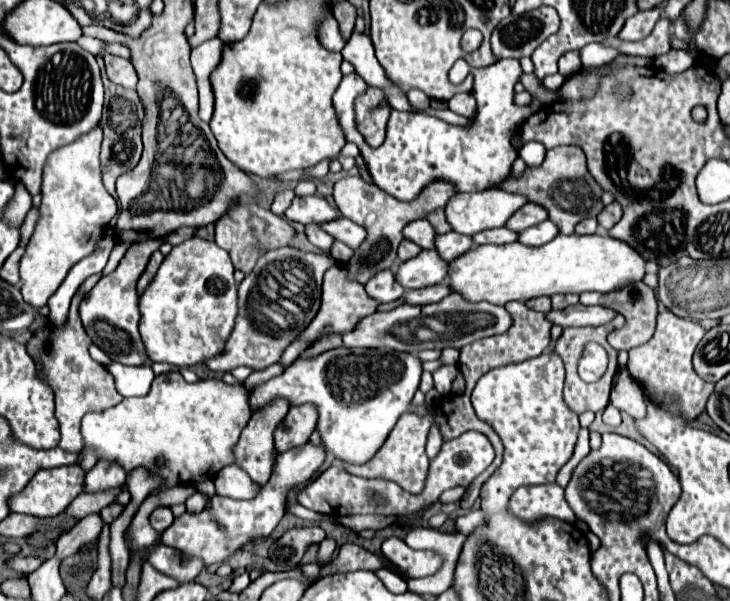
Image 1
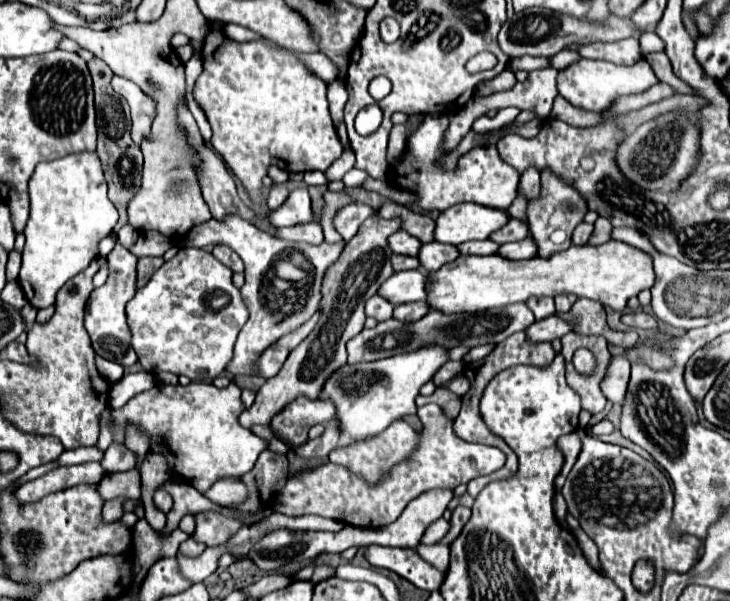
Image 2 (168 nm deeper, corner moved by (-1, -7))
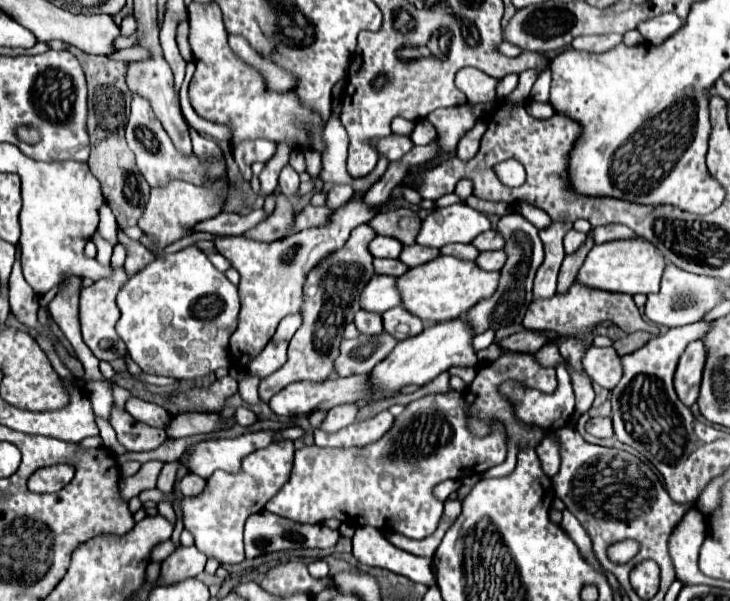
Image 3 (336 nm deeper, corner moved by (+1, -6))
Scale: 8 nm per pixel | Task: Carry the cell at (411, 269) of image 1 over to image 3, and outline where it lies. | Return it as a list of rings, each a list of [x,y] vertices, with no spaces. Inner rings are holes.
[[[373,276],[371,282],[363,288],[359,296],[361,310],[373,312],[373,314],[383,314],[389,308],[399,306],[399,290],[395,290],[395,278],[387,276]]]

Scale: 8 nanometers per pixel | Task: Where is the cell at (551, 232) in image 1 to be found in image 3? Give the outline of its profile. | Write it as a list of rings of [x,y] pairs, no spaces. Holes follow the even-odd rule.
[[[497,250],[497,252],[481,252],[477,258],[475,258],[475,264],[481,268],[481,270],[501,270],[503,268],[503,262],[505,262],[505,254],[503,250]]]

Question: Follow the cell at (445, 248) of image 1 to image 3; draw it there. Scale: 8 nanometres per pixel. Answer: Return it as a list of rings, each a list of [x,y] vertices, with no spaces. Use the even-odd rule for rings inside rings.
[[[413,244],[413,246],[403,246],[403,250],[399,254],[399,260],[405,262],[409,268],[413,268],[413,266],[425,264],[425,262],[437,258],[437,256],[439,256],[439,250],[431,250],[431,248]]]

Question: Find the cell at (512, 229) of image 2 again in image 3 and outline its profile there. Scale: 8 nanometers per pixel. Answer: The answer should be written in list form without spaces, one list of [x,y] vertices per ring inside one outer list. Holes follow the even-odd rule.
[[[487,230],[485,234],[479,234],[479,238],[475,238],[471,244],[479,252],[485,252],[485,250],[501,250],[503,248],[503,236],[497,234],[497,230]]]

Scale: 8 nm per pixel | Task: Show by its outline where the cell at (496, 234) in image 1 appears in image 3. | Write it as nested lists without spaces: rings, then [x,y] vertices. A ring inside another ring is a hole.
[[[447,244],[439,252],[455,256],[459,260],[475,260],[477,254],[479,254],[479,250],[475,250],[471,244]]]

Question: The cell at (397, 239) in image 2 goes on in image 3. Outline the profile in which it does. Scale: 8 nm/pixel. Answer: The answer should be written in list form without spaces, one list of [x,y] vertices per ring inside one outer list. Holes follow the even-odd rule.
[[[375,236],[369,242],[369,252],[373,258],[399,258],[403,244],[395,238],[387,238],[387,236]]]

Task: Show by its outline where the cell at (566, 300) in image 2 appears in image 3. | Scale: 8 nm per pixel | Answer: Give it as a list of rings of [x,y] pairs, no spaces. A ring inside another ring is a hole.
[[[589,234],[587,242],[581,246],[581,250],[577,250],[575,254],[571,254],[571,256],[567,256],[563,260],[563,266],[559,270],[559,280],[557,280],[557,292],[561,292],[561,294],[567,292],[567,288],[571,286],[571,282],[575,282],[575,276],[577,276],[581,264],[585,262],[585,256],[587,256],[587,252],[591,248],[593,248],[593,238]]]

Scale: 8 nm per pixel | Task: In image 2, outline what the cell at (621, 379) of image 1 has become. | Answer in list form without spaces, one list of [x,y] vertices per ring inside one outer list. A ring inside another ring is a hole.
[[[617,355],[609,363],[601,389],[611,403],[623,405],[625,395],[627,395],[627,385],[629,385],[629,361],[623,355]]]

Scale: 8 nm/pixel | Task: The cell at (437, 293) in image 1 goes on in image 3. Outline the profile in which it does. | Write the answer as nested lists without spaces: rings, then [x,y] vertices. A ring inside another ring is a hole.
[[[395,306],[395,308],[387,310],[387,312],[383,312],[381,320],[383,320],[385,332],[391,334],[397,340],[405,340],[409,336],[417,336],[425,328],[425,324],[419,322],[419,318],[415,318],[413,314],[407,314],[403,310],[403,306]]]

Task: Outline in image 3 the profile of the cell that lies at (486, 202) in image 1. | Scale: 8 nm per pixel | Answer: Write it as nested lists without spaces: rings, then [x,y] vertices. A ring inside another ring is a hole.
[[[457,202],[445,208],[435,208],[421,222],[415,242],[429,248],[441,248],[451,242],[469,244],[475,236],[487,232],[489,228],[491,224],[481,212]]]

